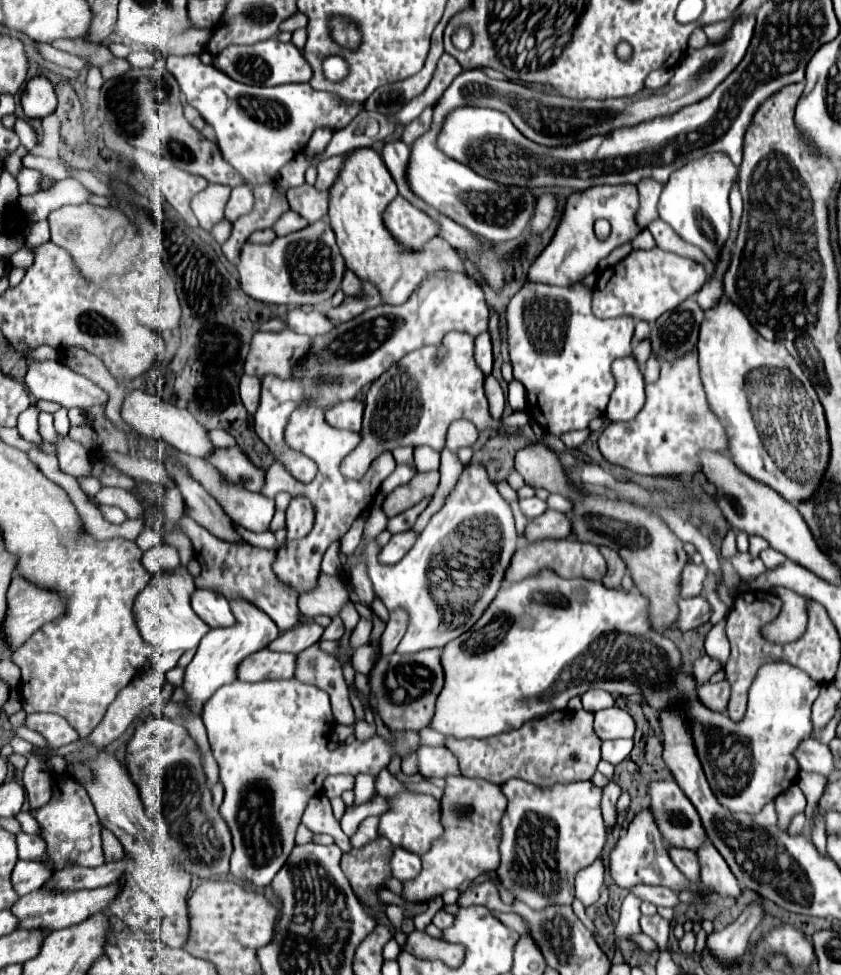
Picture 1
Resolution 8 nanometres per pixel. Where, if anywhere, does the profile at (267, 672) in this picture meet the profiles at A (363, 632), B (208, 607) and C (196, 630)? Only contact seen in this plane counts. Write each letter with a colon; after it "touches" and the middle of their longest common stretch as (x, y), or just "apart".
A: apart
B: apart
C: apart

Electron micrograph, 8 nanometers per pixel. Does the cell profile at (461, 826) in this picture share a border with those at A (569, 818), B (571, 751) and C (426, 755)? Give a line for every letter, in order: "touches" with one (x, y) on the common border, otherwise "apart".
A: touches (499, 826)
B: touches (481, 779)
C: touches (452, 775)

